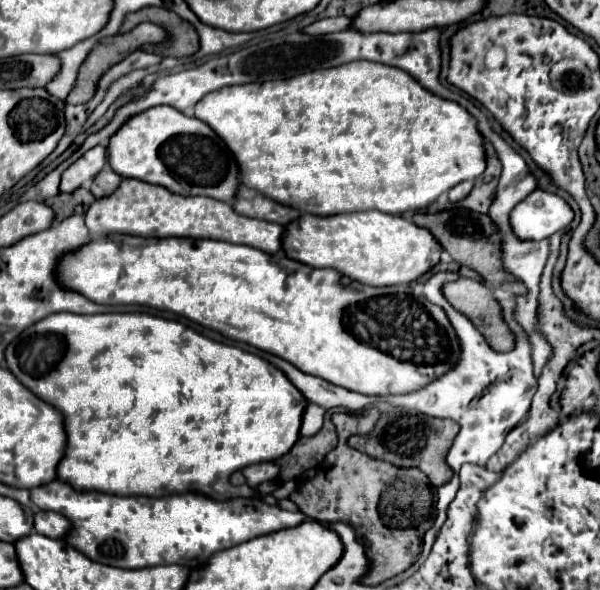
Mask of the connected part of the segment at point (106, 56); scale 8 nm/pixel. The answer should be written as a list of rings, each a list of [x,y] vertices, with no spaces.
[[[139,23],[135,29],[131,29],[129,33],[119,33],[119,35],[113,35],[113,37],[103,37],[93,49],[91,53],[87,55],[87,59],[83,61],[83,65],[79,67],[79,73],[77,73],[77,81],[67,97],[67,103],[71,105],[77,105],[77,103],[87,103],[93,93],[95,93],[95,87],[97,87],[97,81],[99,77],[103,75],[103,71],[107,71],[107,67],[119,63],[119,59],[127,57],[131,51],[139,49],[141,45],[145,43],[161,43],[163,39],[167,39],[167,33],[163,33],[163,27],[155,25],[155,23]]]

